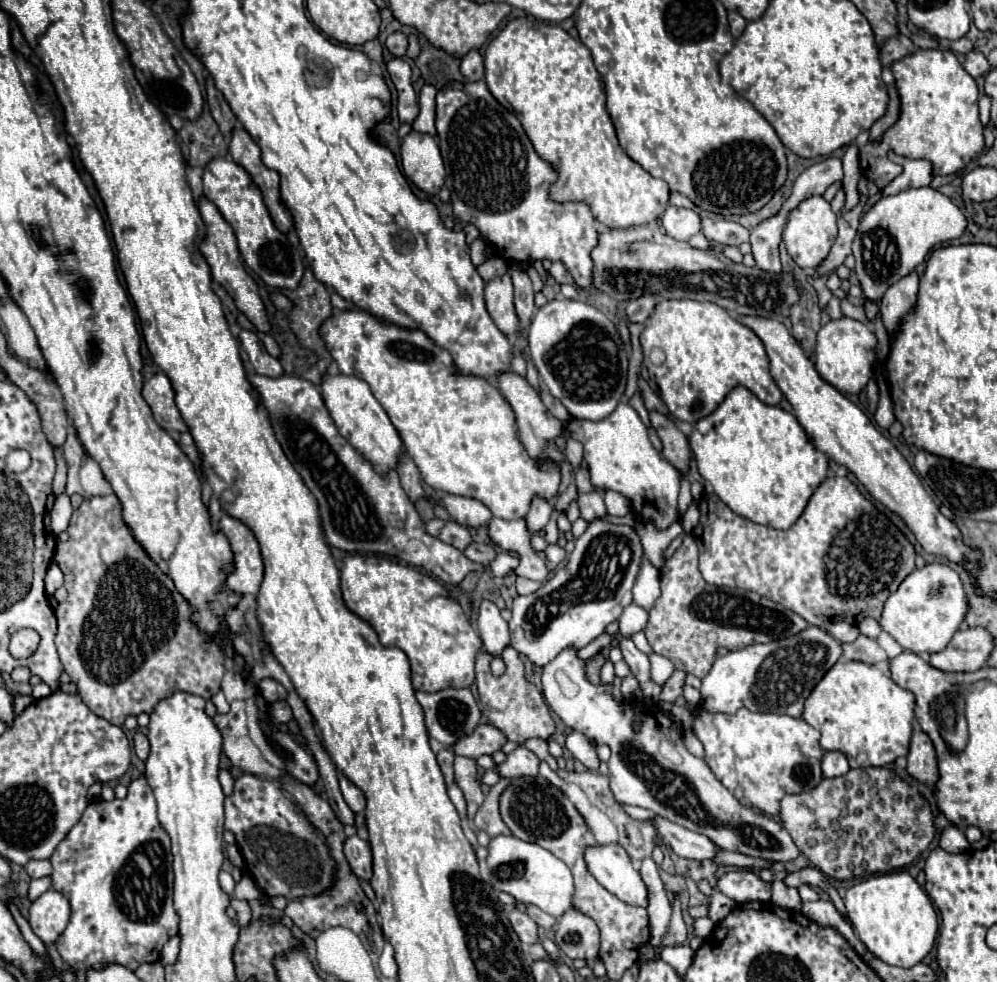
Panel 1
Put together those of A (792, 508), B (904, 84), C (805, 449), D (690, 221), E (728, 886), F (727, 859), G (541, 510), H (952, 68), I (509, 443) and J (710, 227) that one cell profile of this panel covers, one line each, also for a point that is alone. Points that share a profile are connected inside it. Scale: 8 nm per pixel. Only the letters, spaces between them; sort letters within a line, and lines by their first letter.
A C
B H
D
E
F
G
I
J

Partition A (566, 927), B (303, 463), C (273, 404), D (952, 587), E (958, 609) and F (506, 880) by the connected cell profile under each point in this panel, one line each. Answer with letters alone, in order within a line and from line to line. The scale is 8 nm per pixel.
A
B C
D E
F

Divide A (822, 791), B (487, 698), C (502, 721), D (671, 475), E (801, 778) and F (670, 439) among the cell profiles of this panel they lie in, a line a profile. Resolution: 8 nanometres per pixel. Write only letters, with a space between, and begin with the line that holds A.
A
B C
D
E
F

